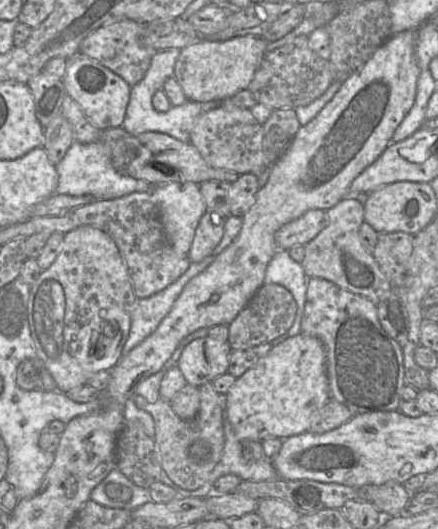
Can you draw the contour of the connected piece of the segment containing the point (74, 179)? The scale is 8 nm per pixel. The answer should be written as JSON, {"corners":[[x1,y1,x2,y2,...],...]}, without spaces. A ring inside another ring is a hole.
{"corners":[[74,141,63,159,56,165,58,173,58,185,55,194,68,195,68,196,92,196,97,200,112,200,127,196,135,192,151,192,152,186,150,183,135,179,129,176,118,174,112,165,111,154,112,148,115,143,96,141,90,144,83,144]]}

